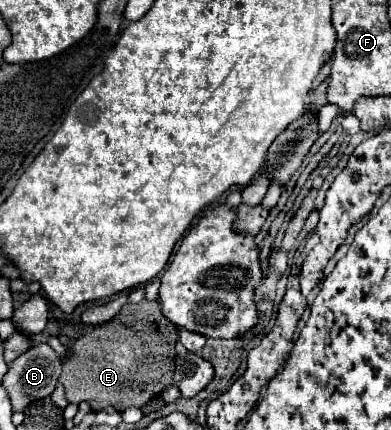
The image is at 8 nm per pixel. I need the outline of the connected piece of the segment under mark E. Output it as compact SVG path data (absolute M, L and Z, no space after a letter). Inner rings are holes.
M126 302L110 322L94 326L92 332L76 340L70 356L64 360L60 384L66 388L68 402L88 402L94 412L106 408L108 404L120 412L132 406L142 408L148 400L172 384L176 340L178 328L166 320L158 302ZM118 322L126 328L120 328Z

